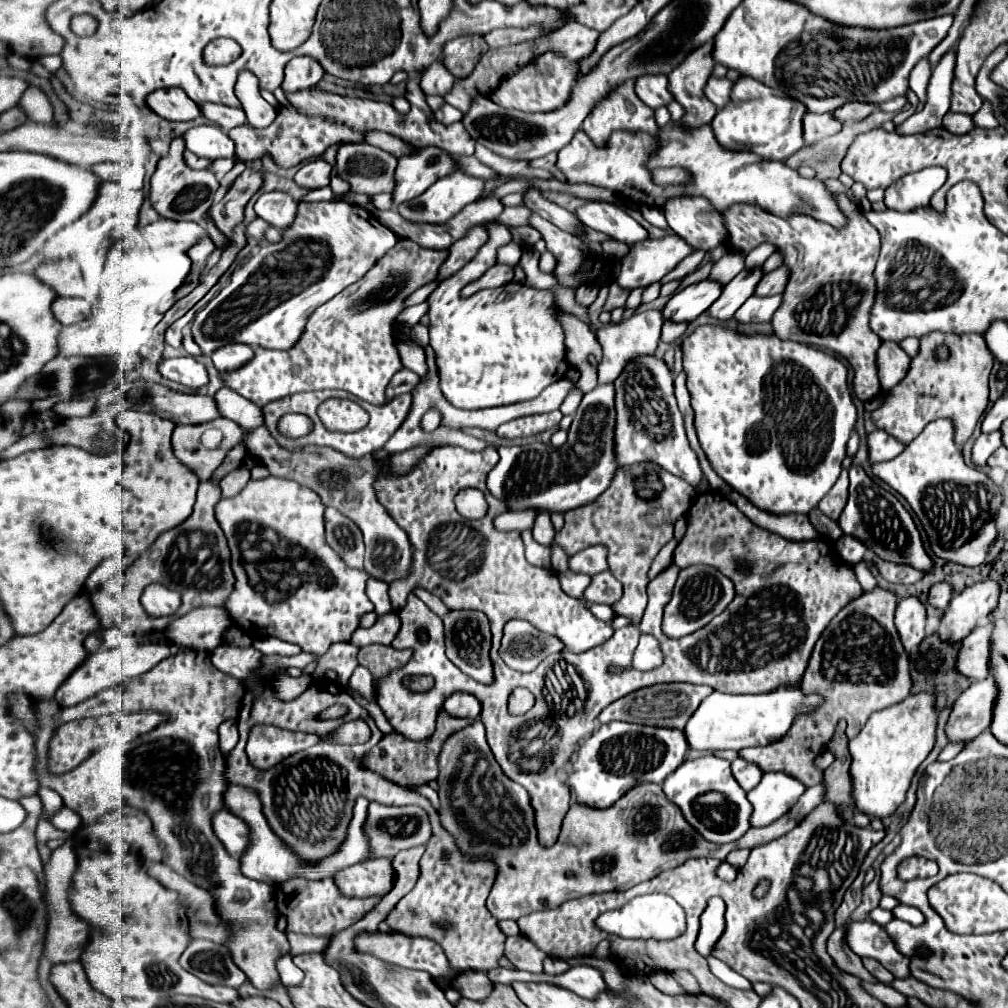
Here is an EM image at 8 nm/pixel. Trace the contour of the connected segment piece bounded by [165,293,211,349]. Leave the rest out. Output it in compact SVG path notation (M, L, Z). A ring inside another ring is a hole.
M209 293L207 297L203 297L203 299L201 299L201 301L199 301L187 315L183 315L179 321L175 321L175 323L167 329L167 333L165 333L165 341L167 341L171 347L175 347L175 349L181 347L181 337L183 337L183 335L181 335L181 329L195 317L195 313L197 313L209 299L211 299L211 293Z

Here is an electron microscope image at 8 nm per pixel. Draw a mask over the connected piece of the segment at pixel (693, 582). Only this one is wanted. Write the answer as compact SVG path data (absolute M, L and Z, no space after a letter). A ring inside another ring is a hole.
M691 565L681 569L679 579L675 583L673 599L665 607L663 615L663 631L671 639L679 639L683 635L689 635L701 627L705 627L713 617L725 611L725 607L733 601L735 587L729 577L725 577L721 571L709 565Z

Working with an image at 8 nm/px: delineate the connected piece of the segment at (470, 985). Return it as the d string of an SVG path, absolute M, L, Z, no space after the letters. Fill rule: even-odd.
M467 971L467 973L459 975L453 981L453 985L467 999L485 999L491 993L491 987L493 987L493 983L487 979L487 975L477 973L477 971Z

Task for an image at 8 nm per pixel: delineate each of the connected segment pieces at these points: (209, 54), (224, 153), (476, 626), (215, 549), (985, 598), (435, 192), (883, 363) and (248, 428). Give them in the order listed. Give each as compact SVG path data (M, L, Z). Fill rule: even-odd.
M215 39L205 47L203 57L205 57L207 65L227 65L235 57L239 57L239 53L241 53L241 49L239 49L239 45L235 41L231 41L231 39Z
M217 125L193 127L183 137L185 137L187 149L193 151L197 157L205 157L205 159L235 157L233 141Z
M415 587L415 595L431 609L435 611L443 625L445 625L445 645L447 645L447 657L469 677L473 677L475 681L495 681L493 677L493 665L491 665L491 657L489 657L489 649L491 649L491 631L489 631L489 621L487 615L481 611L473 611L473 609L465 609L465 611L451 611L439 597L435 597L433 593L429 593L423 587Z
M211 479L201 481L195 509L187 521L159 535L159 539L151 545L151 549L147 549L147 553L123 567L121 575L115 575L115 571L111 571L107 581L97 585L93 593L87 593L103 629L115 625L125 635L163 631L173 621L173 617L153 619L145 613L145 609L139 603L143 587L151 583L161 583L181 595L183 605L177 617L189 613L193 607L225 607L227 597L231 595L231 589L235 585L235 575L231 571L231 553L227 547L227 539L213 513L221 497L221 489L217 483L213 483Z
M993 579L965 587L953 597L949 609L945 611L939 627L939 637L951 643L957 643L967 637L967 633L975 629L979 619L987 617L997 607L999 595L1001 585Z
M455 171L435 181L423 195L397 205L395 209L409 221L445 223L483 193L483 179Z
M885 341L877 353L877 365L879 365L881 387L893 389L907 375L907 369L911 365L911 357L901 349L899 343Z
M223 387L223 389L219 389L215 399L217 399L219 411L225 417L229 417L231 421L239 423L239 427L243 427L245 433L251 433L253 429L263 425L263 407L243 399L235 391Z

